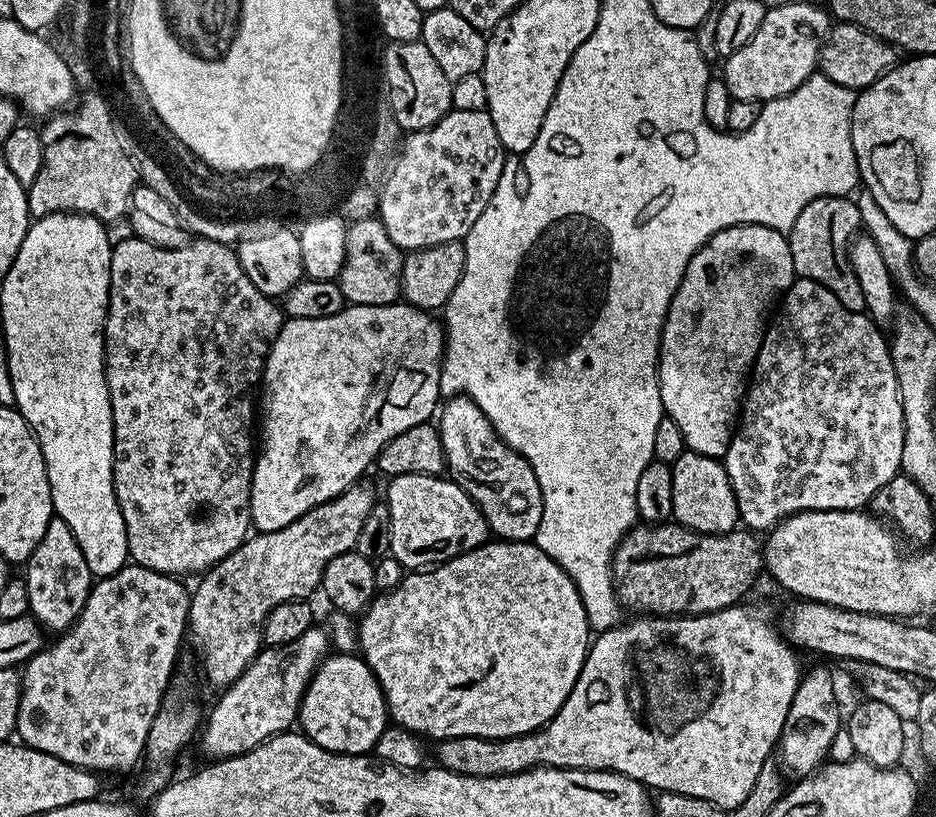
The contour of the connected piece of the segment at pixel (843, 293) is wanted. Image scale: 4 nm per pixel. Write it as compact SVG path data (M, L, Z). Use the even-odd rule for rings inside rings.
M823 196L810 202L810 206L798 214L791 232L787 233L790 258L794 258L797 277L826 286L826 290L830 290L830 294L834 294L834 298L838 298L838 302L842 302L842 306L851 312L864 312L862 286L858 286L858 278L854 278L848 257L848 246L856 239L861 228L859 206L855 199Z

